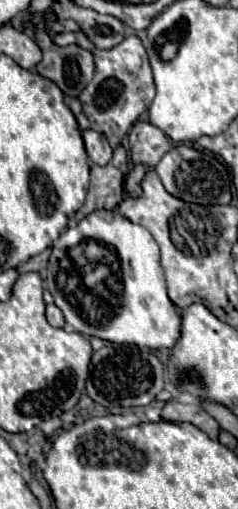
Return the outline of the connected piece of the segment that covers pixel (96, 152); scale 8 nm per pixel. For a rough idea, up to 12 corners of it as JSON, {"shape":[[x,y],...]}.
{"shape":[[82,131],[92,163],[106,165],[112,147],[102,133]]}

